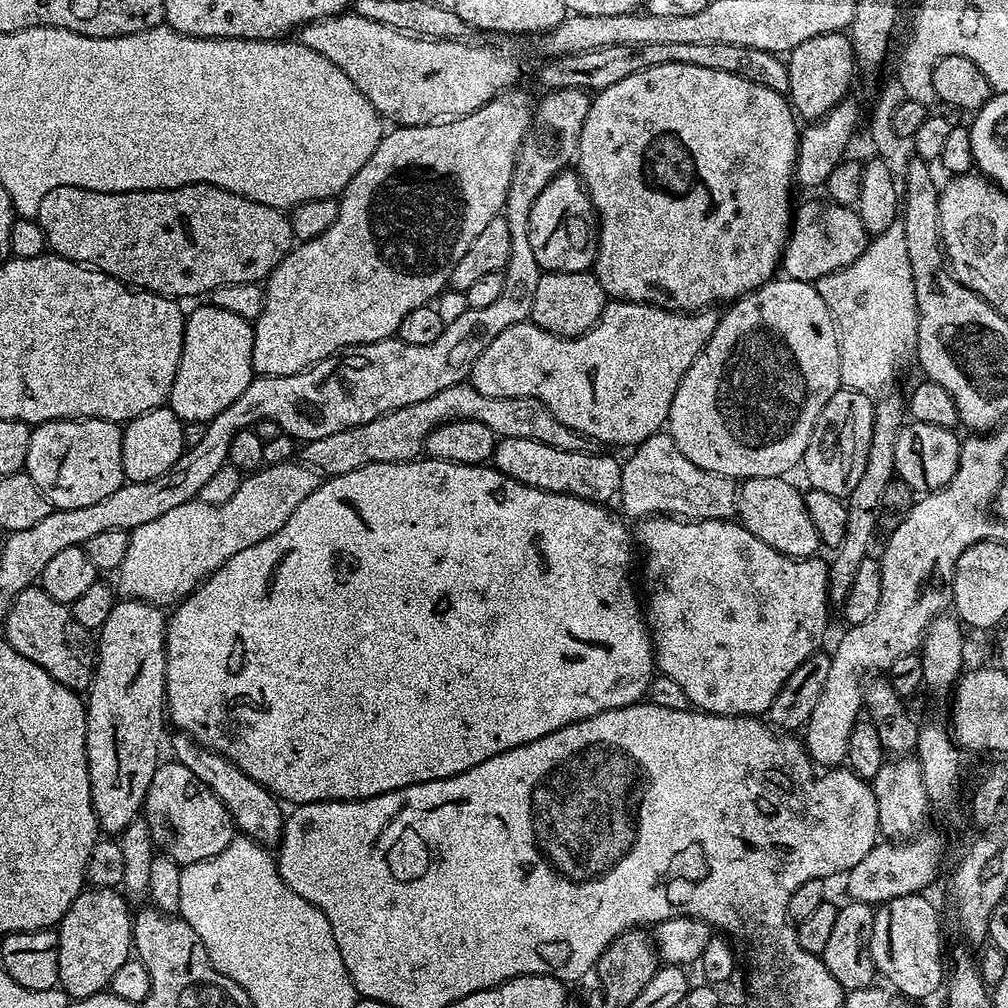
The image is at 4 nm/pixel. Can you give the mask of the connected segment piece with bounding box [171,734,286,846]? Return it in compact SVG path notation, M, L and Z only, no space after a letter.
M173 735L172 752L174 760L186 769L198 782L205 786L213 796L224 804L226 812L230 815L233 825L240 828L245 837L255 840L257 844L265 846L279 845L284 831L285 813L280 813L281 801L273 796L268 789L263 788L254 778L250 778L245 772L236 767L232 761L219 756L209 748L202 748L199 744L185 738L183 735Z

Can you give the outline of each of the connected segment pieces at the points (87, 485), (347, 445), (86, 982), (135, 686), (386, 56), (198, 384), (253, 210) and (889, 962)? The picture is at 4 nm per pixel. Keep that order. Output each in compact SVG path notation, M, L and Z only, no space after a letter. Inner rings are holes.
M48 420L44 424L35 425L30 434L30 442L26 450L26 458L24 459L23 471L32 479L34 486L48 501L53 509L57 508L77 508L78 506L94 506L95 504L103 504L107 496L114 494L116 490L121 488L125 483L124 471L120 465L120 438L122 428L115 420Z
M465 382L438 390L438 394L426 400L388 411L368 423L307 441L298 456L305 465L327 477L350 473L362 465L407 463L421 455L425 439L434 429L454 420L482 422L482 426L490 426L497 438L530 438L567 452L587 452L590 448L589 441L581 432L570 430L570 426L555 420L548 408L534 398L490 398L486 394L478 394L472 383Z
M88 886L79 892L58 925L56 978L59 987L72 1000L81 1000L105 991L114 970L130 959L133 913L115 887Z
M124 598L113 603L110 618L98 630L98 659L94 664L92 683L86 695L88 733L84 739L84 755L88 757L88 781L92 795L92 813L99 831L120 834L141 815L147 788L160 756L160 719L166 716L164 695L164 629L165 613L143 600Z
M341 14L338 16L327 16L324 20L312 20L309 24L304 25L298 32L298 43L306 46L310 50L314 50L326 58L338 68L346 76L349 82L356 87L361 95L371 102L372 108L385 121L393 120L391 123L396 126L411 126L414 124L431 124L433 122L443 121L445 118L455 118L457 116L465 116L474 110L478 110L486 102L495 100L508 87L515 82L520 76L520 64L512 57L512 52L508 48L499 48L496 44L467 44L467 39L458 40L428 40L424 36L409 36L406 32L399 32L397 28L386 26L382 22L374 22L365 16L357 16L355 14Z
M205 304L185 317L183 352L168 407L184 423L205 423L242 394L254 377L253 327L241 316Z
M187 184L181 188L163 188L161 192L95 192L74 186L62 186L50 190L38 206L34 220L44 232L47 247L57 256L63 256L77 264L91 266L113 276L121 284L127 284L136 290L157 292L159 296L181 298L180 296L196 296L199 292L211 293L213 288L225 288L228 284L251 284L260 282L275 268L277 262L293 247L292 226L285 213L278 208L262 206L245 196L216 188L213 184Z
M927 895L899 896L885 900L875 909L868 952L877 973L885 976L901 997L924 1000L941 991L946 980L946 964L940 961L940 920Z

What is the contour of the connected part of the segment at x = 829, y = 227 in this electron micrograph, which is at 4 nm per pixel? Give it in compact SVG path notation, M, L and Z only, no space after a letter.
M812 200L809 204L802 205L797 212L795 209L791 217L788 240L784 243L782 253L782 272L789 280L818 281L826 274L837 272L839 268L844 268L850 262L854 262L869 246L870 233L862 226L860 215L855 207L821 200Z

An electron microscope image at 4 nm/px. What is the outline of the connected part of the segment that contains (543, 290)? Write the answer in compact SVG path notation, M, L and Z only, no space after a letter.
M544 272L533 286L531 323L555 336L571 338L589 332L598 322L606 297L595 277L588 272Z

